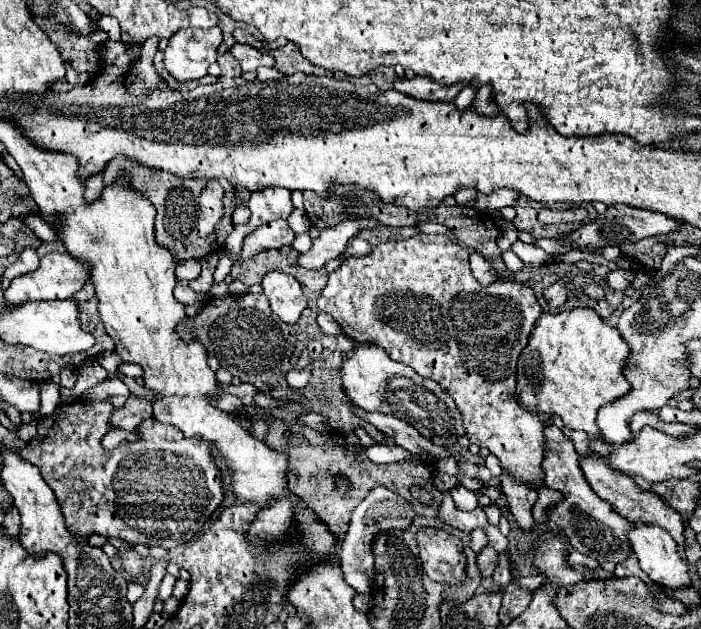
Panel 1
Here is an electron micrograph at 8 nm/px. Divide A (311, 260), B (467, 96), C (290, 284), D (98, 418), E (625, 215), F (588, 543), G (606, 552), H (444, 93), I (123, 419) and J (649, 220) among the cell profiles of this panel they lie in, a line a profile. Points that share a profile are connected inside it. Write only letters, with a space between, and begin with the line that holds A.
A
B
C
D
E J
F G
H
I

